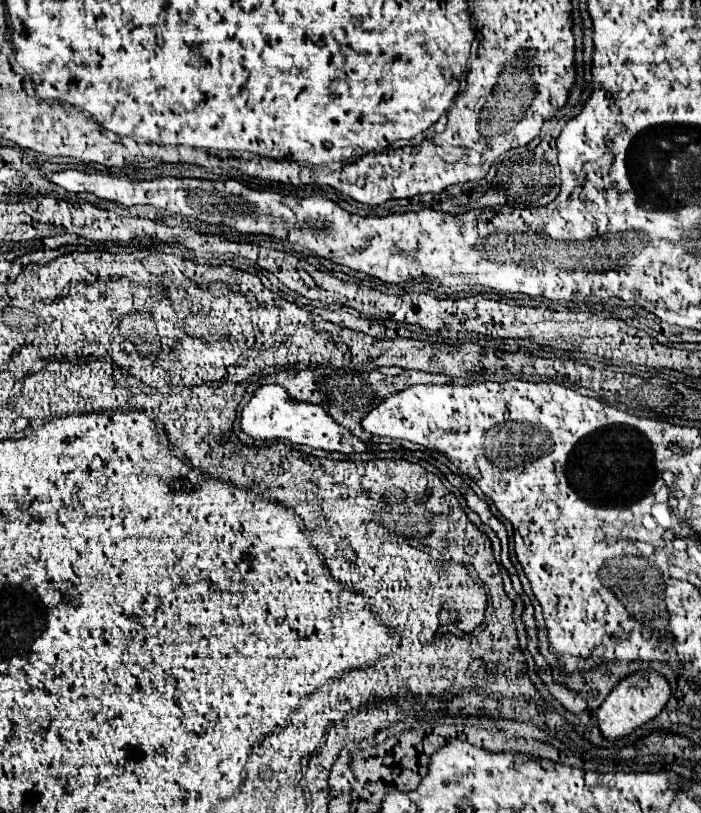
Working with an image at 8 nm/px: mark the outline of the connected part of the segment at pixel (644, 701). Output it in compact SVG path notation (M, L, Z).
M654 671L636 673L632 677L626 677L620 681L620 685L616 689L612 689L612 693L606 697L606 701L598 707L598 713L596 713L598 727L606 739L618 741L618 739L630 735L634 729L652 721L666 707L668 697L670 697L670 685L666 683L664 677L660 677Z

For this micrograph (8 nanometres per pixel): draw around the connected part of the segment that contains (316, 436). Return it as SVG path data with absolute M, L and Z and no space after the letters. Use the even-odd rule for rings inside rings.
M262 385L252 399L244 405L240 417L240 429L252 439L288 439L296 445L308 445L322 451L340 451L340 453L363 453L364 442L350 435L348 429L340 427L324 407L312 403L294 403L286 395L286 389L280 385Z

